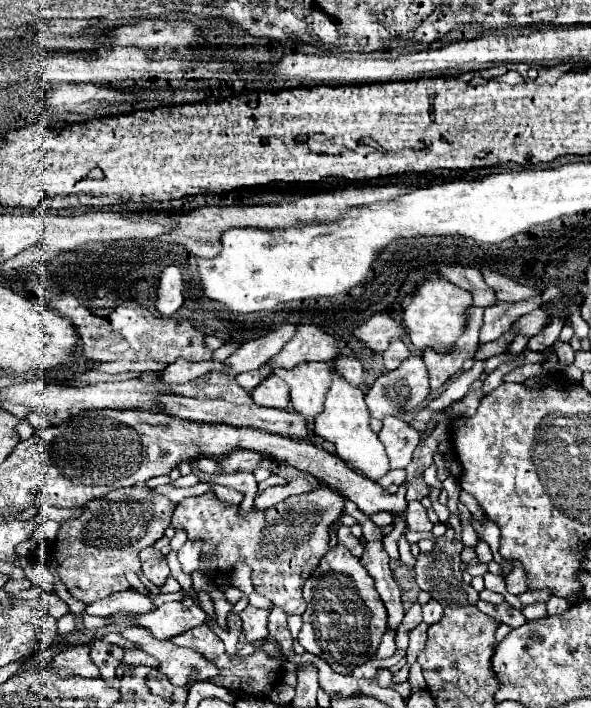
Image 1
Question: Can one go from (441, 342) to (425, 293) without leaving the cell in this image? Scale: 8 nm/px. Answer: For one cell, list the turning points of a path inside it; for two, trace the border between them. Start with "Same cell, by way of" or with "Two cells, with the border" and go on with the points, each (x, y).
Same cell, by way of (434, 318)

